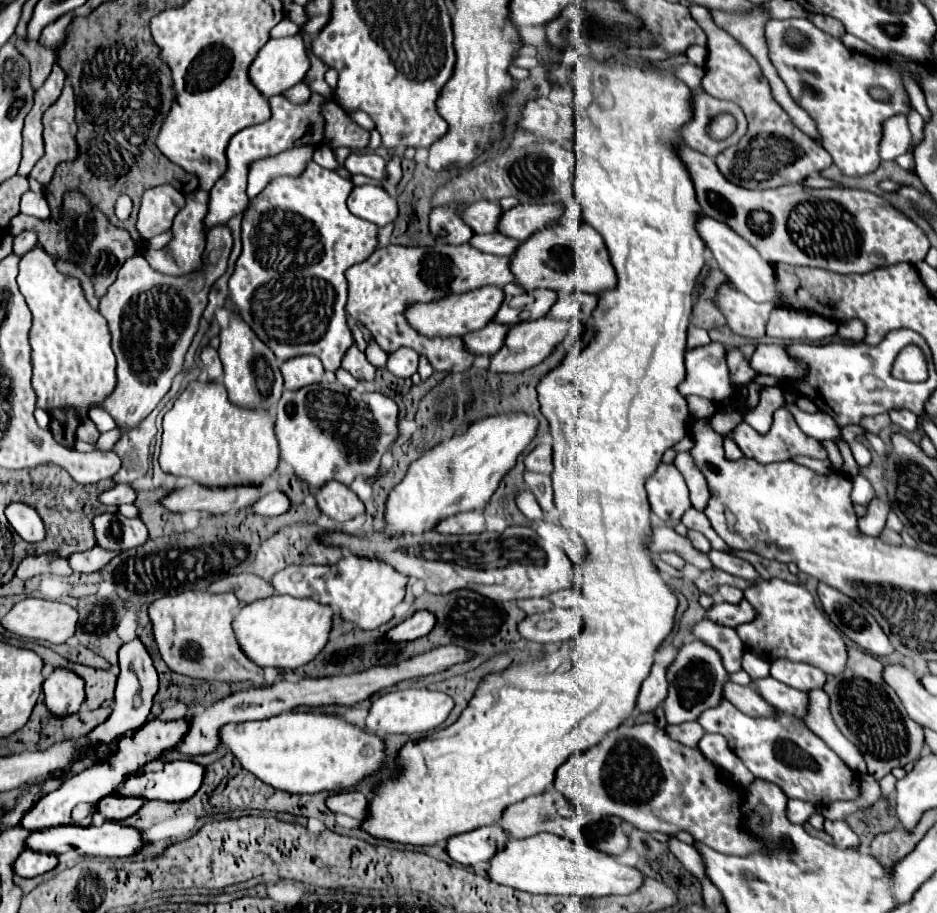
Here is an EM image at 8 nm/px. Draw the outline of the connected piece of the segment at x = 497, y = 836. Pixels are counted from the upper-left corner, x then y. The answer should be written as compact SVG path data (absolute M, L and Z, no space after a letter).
M482 826L448 840L448 854L464 866L486 866L496 852L508 842L508 834L500 826Z

